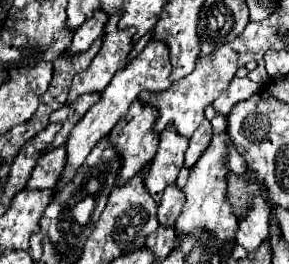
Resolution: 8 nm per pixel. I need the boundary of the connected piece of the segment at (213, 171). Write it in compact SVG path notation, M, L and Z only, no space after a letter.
M223 131L223 133L213 133L211 139L211 147L207 147L207 151L199 157L199 161L195 163L195 167L189 169L189 179L187 185L183 187L187 201L183 205L183 211L179 215L179 219L175 221L175 229L177 229L177 237L183 233L195 233L199 229L209 229L215 231L219 235L221 245L223 243L231 243L235 245L235 225L237 225L237 215L233 213L231 205L227 203L227 157L229 157L229 147L231 145L231 137Z

